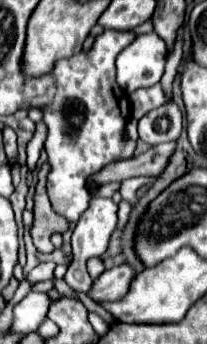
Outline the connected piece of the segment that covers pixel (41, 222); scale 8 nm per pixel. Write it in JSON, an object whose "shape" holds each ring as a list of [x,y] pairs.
{"shape":[[[45,162],[37,174],[37,186],[35,186],[35,196],[33,196],[35,218],[33,218],[33,226],[31,226],[33,244],[43,254],[53,252],[53,244],[51,244],[53,234],[65,234],[67,232],[67,220],[63,216],[57,216],[49,204],[47,190],[45,190],[47,174],[49,174],[49,164]]]}

